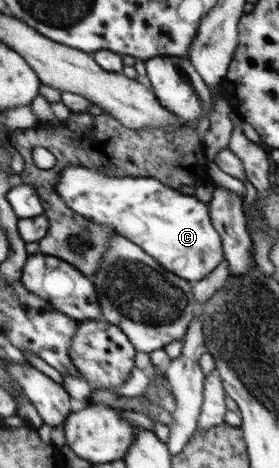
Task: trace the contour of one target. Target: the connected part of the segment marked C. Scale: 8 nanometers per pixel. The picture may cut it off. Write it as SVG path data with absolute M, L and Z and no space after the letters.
M69 166L57 178L61 200L83 218L110 225L145 250L171 273L196 282L225 260L222 239L211 223L209 205L167 187L152 176L108 176L88 167Z

